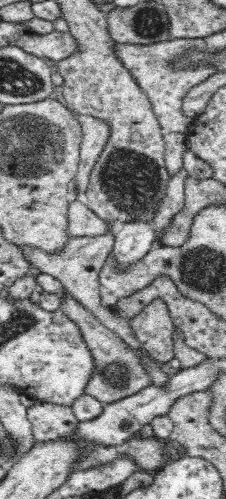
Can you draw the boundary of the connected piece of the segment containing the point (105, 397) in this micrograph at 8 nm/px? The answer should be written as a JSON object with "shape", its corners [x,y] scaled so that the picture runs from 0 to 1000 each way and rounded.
{"shape":[[[283,579],[279,583],[265,621],[350,655],[350,663],[358,663],[358,671],[372,677],[367,683],[376,683],[412,715],[412,745],[403,745],[403,754],[385,762],[385,774],[376,774],[367,790],[412,794],[412,798],[469,812],[566,794],[588,794],[602,786],[628,784],[633,778],[668,772],[673,758],[646,739],[646,729],[668,723],[677,727],[704,725],[686,723],[650,705],[619,709],[615,701],[580,697],[496,661],[456,653],[385,617],[358,613],[358,607],[332,601],[314,587]]]}

